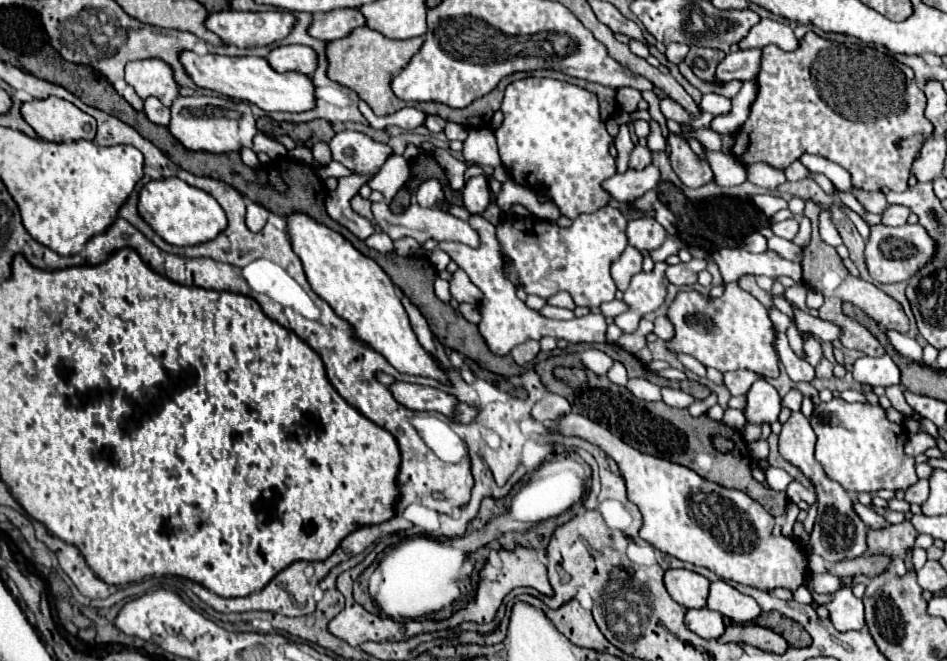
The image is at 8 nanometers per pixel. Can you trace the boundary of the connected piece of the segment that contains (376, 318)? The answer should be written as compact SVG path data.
M292 212L286 216L286 222L292 246L304 262L304 270L314 292L326 300L338 316L346 318L356 328L358 338L380 352L396 370L414 376L432 376L446 382L446 374L416 342L390 276L372 258L356 250L342 234L316 222L308 214Z

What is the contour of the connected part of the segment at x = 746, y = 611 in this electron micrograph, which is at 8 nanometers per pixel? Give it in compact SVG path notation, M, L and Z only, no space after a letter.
M724 580L712 582L710 596L708 596L708 608L720 612L722 616L734 622L752 622L762 612L754 598L738 592L734 586L730 586Z

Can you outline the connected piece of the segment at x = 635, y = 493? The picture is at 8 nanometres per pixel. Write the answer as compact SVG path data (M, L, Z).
M566 414L556 430L566 436L584 438L616 460L628 486L628 500L634 502L644 516L640 538L660 552L694 566L704 566L724 580L740 582L764 592L774 588L788 588L794 592L806 582L806 548L794 538L774 536L774 518L748 494L704 480L694 470L680 464L642 454L610 430L580 414Z

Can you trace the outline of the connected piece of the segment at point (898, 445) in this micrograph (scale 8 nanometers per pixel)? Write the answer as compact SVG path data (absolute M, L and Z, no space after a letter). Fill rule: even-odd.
M832 398L814 408L810 424L818 436L816 460L824 472L840 482L848 492L878 492L882 488L894 492L906 492L918 482L914 456L902 452L908 432L904 424L886 420L886 410L880 404L870 402L846 402Z

